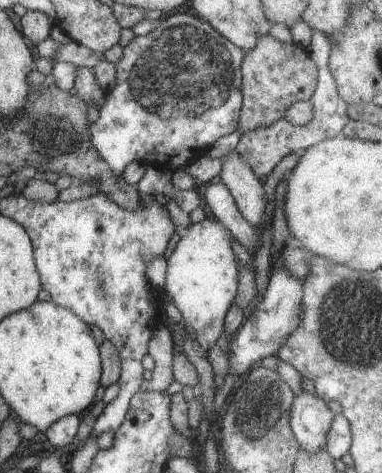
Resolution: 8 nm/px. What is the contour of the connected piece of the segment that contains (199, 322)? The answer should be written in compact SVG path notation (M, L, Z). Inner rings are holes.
M205 218L203 221L191 224L187 230L181 232L180 241L170 258L167 259L166 282L162 290L178 307L183 326L196 333L196 340L205 350L212 349L222 335L226 314L235 304L236 293L238 293L239 261L230 243L232 238L230 231L222 223Z

